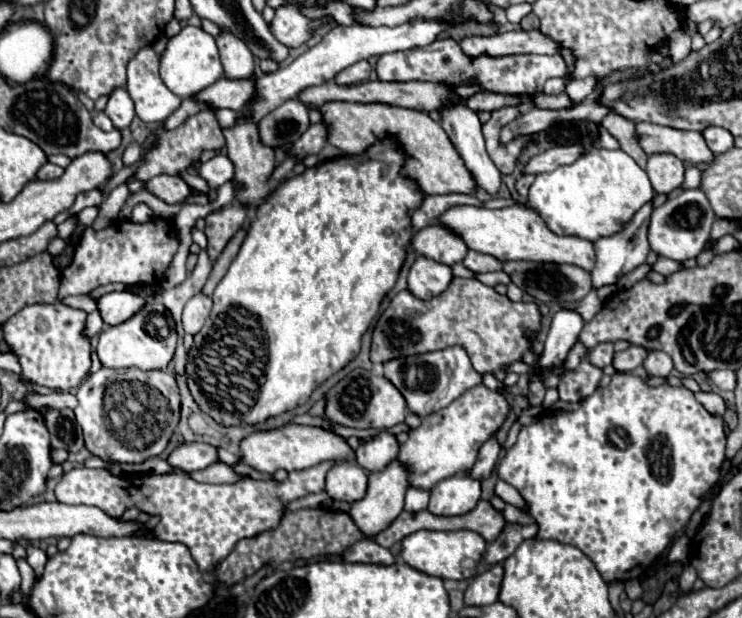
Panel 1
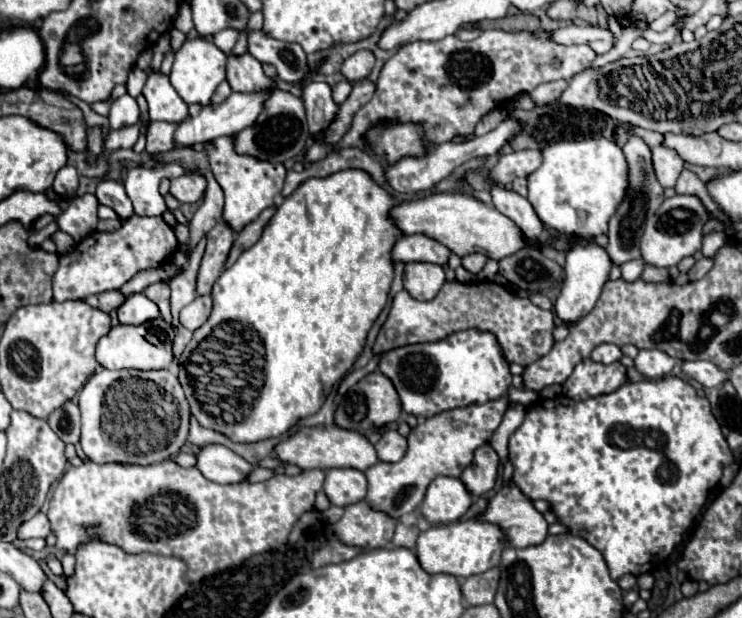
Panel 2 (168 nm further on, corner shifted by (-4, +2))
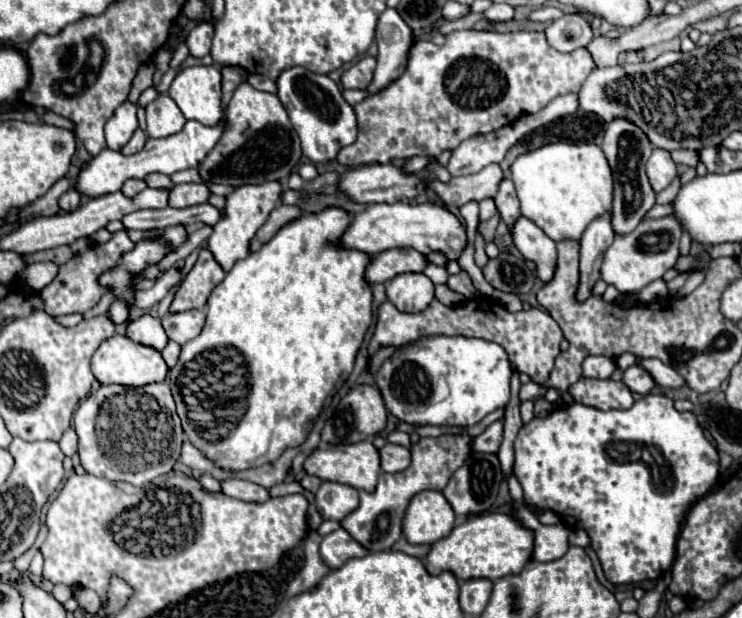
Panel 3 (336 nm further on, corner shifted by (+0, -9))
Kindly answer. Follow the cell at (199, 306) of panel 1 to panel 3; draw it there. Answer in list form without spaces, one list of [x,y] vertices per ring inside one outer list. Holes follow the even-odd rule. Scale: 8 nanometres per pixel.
[[[183,311],[183,313],[171,313],[161,319],[163,329],[167,337],[179,345],[185,345],[187,341],[195,339],[203,325],[205,325],[205,313],[203,311]]]

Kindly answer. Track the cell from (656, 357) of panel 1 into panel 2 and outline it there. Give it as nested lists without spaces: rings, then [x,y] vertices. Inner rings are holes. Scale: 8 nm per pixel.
[[[639,350],[635,358],[635,368],[645,378],[663,378],[675,366],[675,360],[661,350]]]

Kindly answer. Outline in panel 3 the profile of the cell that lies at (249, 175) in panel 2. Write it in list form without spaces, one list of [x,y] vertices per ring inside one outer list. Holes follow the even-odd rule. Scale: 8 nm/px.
[[[265,181],[259,185],[239,185],[233,189],[233,193],[227,195],[227,205],[221,209],[223,217],[217,225],[213,225],[213,233],[209,237],[209,249],[225,271],[249,255],[249,241],[253,239],[255,231],[267,221],[269,213],[277,207],[281,191],[283,189],[279,181]]]

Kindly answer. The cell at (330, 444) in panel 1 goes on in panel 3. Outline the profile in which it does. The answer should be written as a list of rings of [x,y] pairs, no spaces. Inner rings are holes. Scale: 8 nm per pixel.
[[[361,441],[361,443],[355,443],[355,445],[323,445],[323,447],[317,447],[305,459],[303,469],[305,469],[307,475],[315,475],[315,477],[325,479],[325,481],[345,483],[345,485],[351,485],[355,489],[365,489],[365,491],[375,489],[377,477],[381,473],[379,451],[369,441]]]

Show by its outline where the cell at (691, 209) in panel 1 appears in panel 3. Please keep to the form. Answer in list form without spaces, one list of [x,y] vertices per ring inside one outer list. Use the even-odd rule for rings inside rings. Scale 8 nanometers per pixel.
[[[675,217],[645,219],[631,235],[615,237],[611,247],[605,251],[601,265],[601,279],[609,285],[615,285],[623,295],[641,291],[645,285],[663,277],[669,269],[675,267],[679,259],[681,235],[683,235],[683,227]]]

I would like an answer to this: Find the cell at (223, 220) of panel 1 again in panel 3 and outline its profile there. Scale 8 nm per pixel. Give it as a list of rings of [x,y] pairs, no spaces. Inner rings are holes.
[[[201,249],[195,267],[189,275],[181,281],[175,299],[171,303],[171,313],[175,311],[189,311],[189,309],[203,309],[211,289],[221,283],[225,277],[223,267],[215,261],[209,249]]]

